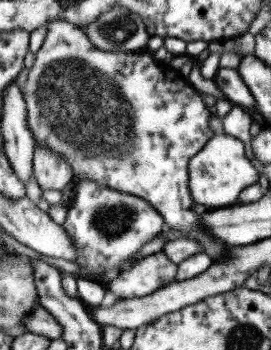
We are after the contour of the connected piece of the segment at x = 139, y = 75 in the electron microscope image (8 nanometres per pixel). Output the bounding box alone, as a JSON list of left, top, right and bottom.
[21,19,229,261]

